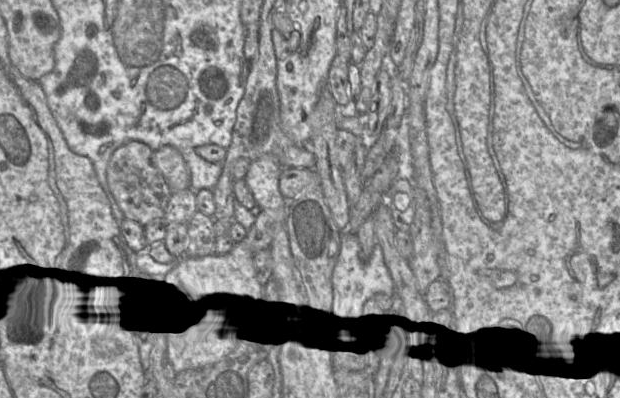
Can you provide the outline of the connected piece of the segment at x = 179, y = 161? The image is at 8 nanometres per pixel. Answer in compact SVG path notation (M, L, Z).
M163 146L153 151L152 164L164 176L172 192L190 189L190 171L182 153L177 148Z

